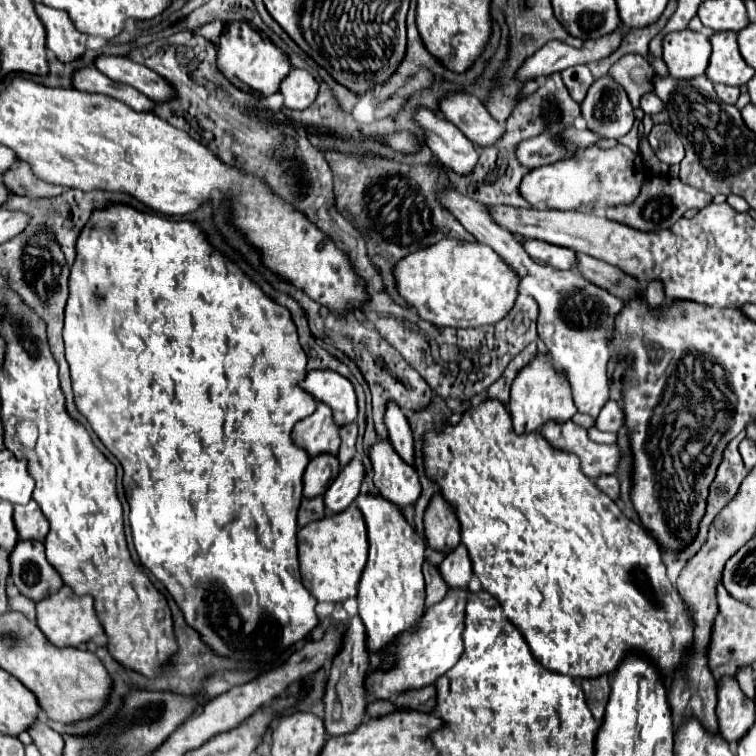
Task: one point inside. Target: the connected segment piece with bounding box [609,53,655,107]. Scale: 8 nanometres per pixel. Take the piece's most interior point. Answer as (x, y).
(633, 72)

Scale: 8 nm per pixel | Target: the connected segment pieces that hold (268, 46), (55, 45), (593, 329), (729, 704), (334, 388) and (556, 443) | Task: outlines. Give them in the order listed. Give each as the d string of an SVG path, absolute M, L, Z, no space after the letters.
M233 21L225 25L217 45L217 65L225 75L229 75L231 83L241 89L249 87L259 97L269 97L279 91L281 81L291 71L291 61L287 53L283 53L271 39L263 37L247 21Z
M35 3L35 11L47 31L47 47L61 59L73 61L85 51L87 35L81 33L71 17L61 9L51 9L43 3Z
M455 189L441 195L443 207L447 207L461 225L483 245L493 247L493 251L521 277L519 291L527 291L537 303L539 303L539 319L537 319L537 331L543 343L547 345L553 363L559 371L565 373L567 381L571 383L573 401L579 413L587 413L593 419L599 415L601 407L609 399L609 379L607 379L607 363L609 363L609 331L613 329L613 317L617 311L621 311L621 301L581 279L581 275L573 271L557 271L549 265L541 265L533 261L521 247L521 243L515 239L513 233L497 227L493 219L489 217L485 205L459 195Z
M723 675L717 681L717 717L719 717L719 731L729 739L729 743L737 743L741 735L753 723L755 703L741 691L737 679L731 675Z
M309 371L299 387L307 391L315 401L329 405L333 411L333 419L339 427L349 425L357 419L355 389L351 381L337 371Z
M549 421L541 429L541 435L557 449L571 451L581 459L581 471L595 479L597 475L615 473L619 461L617 445L597 445L587 437L587 429L573 421L557 423Z

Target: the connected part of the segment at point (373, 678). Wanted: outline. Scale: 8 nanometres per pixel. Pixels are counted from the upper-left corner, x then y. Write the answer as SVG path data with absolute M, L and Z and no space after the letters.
M459 589L449 591L441 603L425 609L423 617L417 621L417 625L411 631L401 633L393 641L389 651L393 651L393 655L397 657L397 663L391 669L377 669L377 667L369 669L367 681L365 681L367 695L371 695L375 701L381 701L381 699L389 701L395 695L401 695L403 691L433 685L437 677L441 677L445 671L449 671L457 663L463 651L461 627L465 619L465 613L463 613L465 595L469 595L469 591L459 591Z

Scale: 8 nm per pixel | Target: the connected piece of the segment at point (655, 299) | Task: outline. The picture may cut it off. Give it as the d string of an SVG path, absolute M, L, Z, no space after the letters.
M658 280L650 281L644 297L651 309L662 305L665 299L662 283Z

